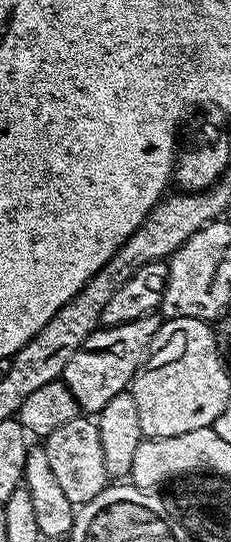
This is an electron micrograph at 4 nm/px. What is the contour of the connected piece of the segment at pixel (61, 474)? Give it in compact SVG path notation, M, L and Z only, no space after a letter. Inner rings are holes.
M81 415L70 419L70 423L65 423L63 427L58 427L58 431L50 434L42 446L50 459L51 470L72 506L90 503L90 499L108 488L110 478L106 471L106 455L102 453L102 438L91 416Z

